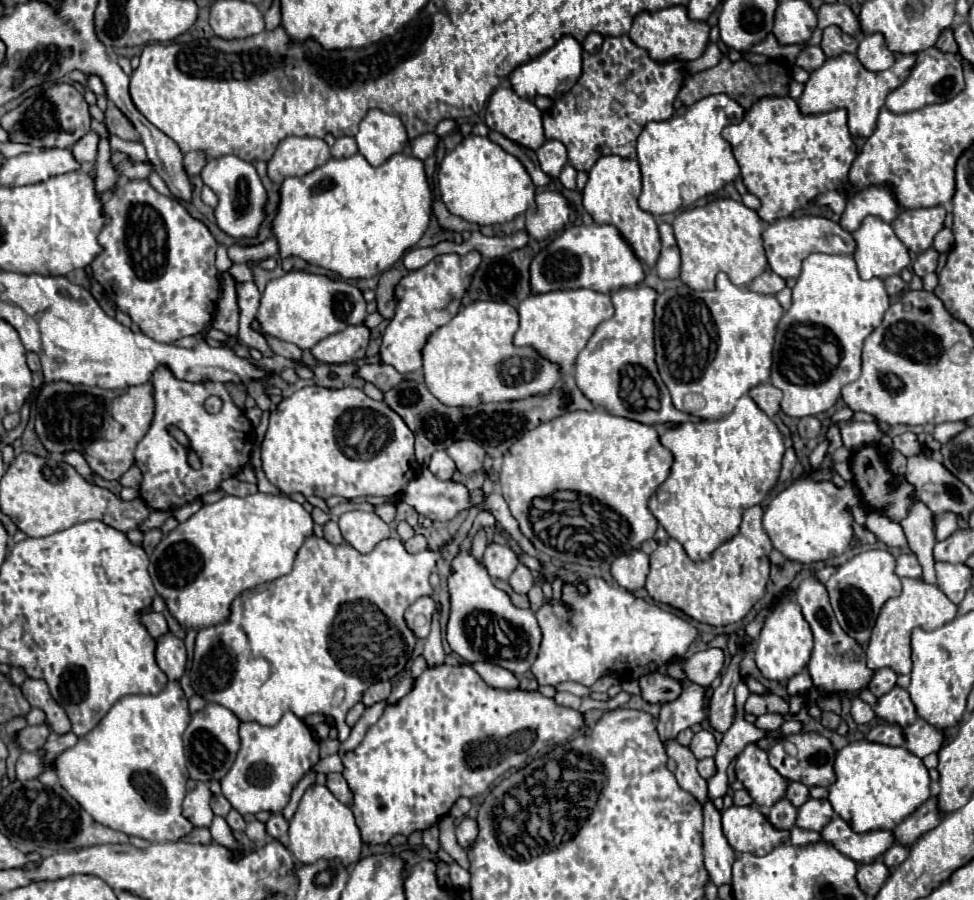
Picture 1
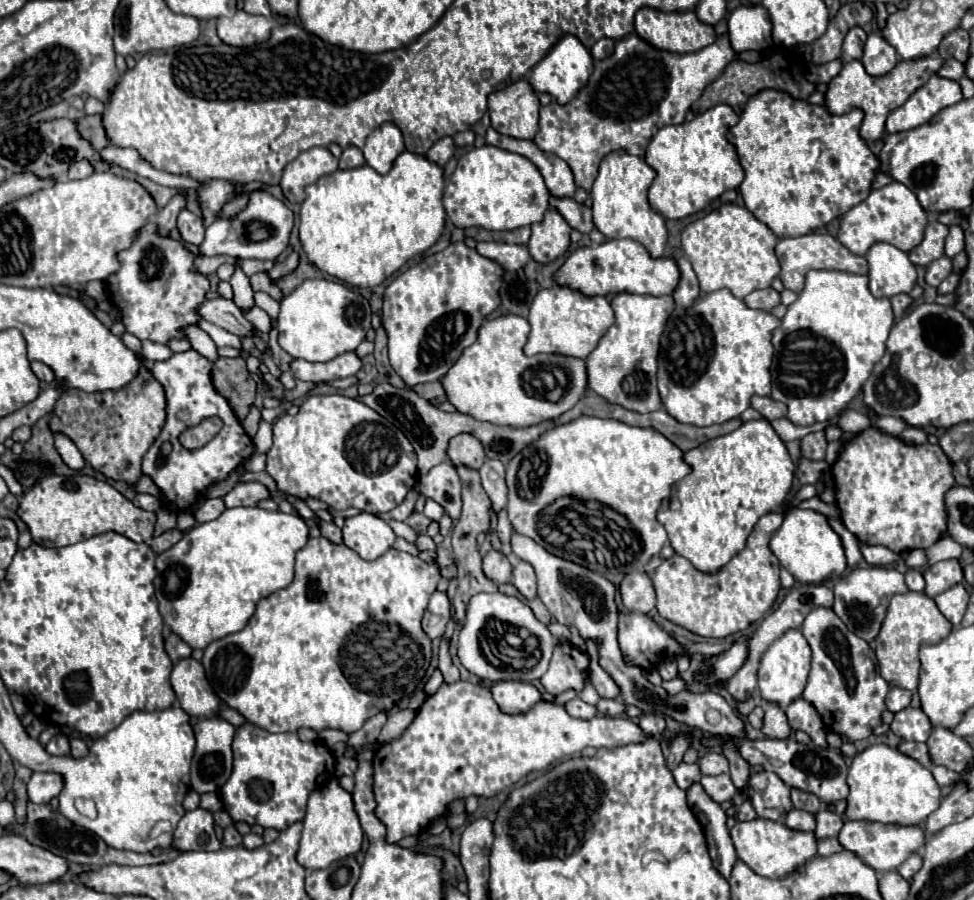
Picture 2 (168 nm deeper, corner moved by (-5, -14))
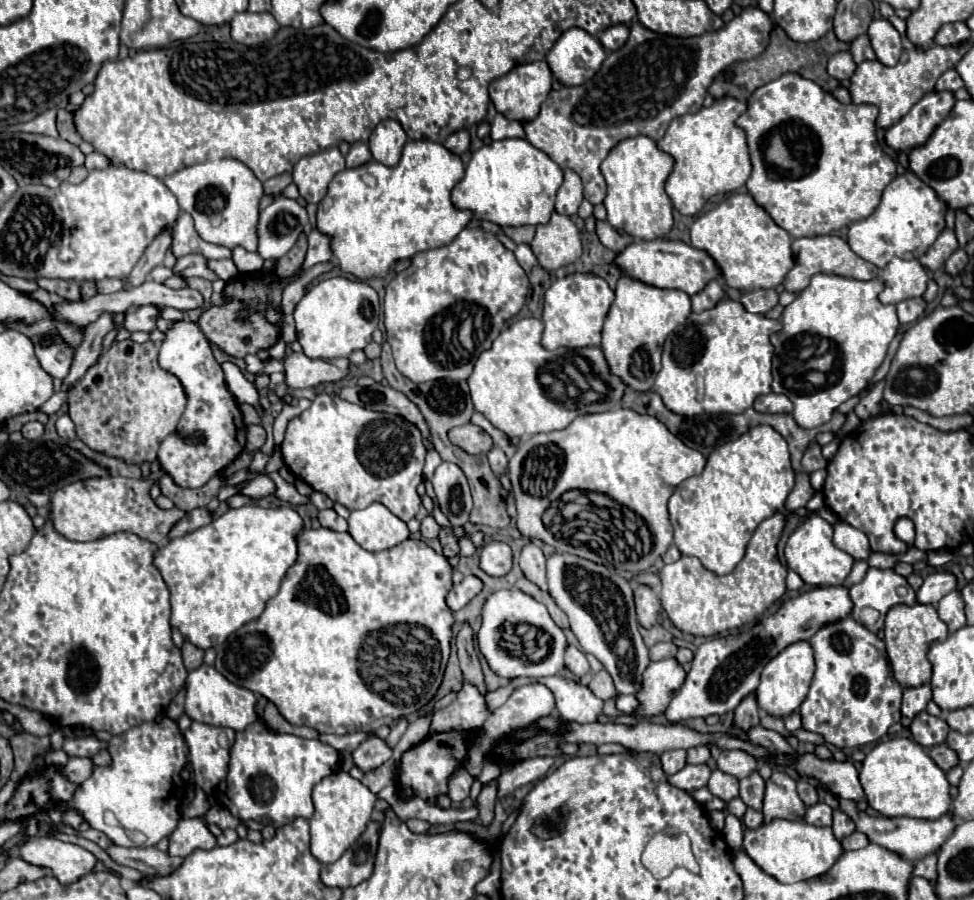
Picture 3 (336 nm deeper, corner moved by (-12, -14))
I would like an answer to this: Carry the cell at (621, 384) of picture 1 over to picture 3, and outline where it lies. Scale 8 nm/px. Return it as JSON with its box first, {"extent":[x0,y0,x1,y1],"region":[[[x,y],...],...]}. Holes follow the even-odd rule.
{"extent":[600,277,690,391],"region":[[[620,277],[616,285],[616,299],[604,321],[600,347],[606,355],[610,371],[626,383],[626,389],[650,391],[654,387],[654,377],[660,371],[662,343],[676,325],[686,321],[688,315],[690,297],[684,291],[656,289],[630,277]]]}

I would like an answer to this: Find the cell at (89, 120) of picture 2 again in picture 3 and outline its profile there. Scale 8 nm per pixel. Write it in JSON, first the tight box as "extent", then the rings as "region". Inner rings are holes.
{"extent":[58,109,84,145],"region":[[[58,109],[58,131],[60,131],[60,137],[74,143],[74,145],[80,145],[84,139],[78,135],[78,129],[74,127],[74,115],[66,109]]]}

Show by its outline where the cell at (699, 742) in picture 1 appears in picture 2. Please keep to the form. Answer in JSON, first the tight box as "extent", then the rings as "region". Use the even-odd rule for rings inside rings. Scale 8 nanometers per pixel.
{"extent":[699,751,729,775],"region":[[[709,751],[705,757],[699,759],[699,767],[703,775],[721,775],[721,773],[729,773],[729,761],[723,753],[715,753]]]}

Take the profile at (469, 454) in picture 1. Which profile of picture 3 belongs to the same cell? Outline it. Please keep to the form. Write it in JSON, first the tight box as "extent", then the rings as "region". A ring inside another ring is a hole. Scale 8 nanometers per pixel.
{"extent":[448,423,492,455],"region":[[[472,423],[450,429],[448,437],[456,447],[464,449],[470,455],[486,455],[492,449],[492,437]]]}

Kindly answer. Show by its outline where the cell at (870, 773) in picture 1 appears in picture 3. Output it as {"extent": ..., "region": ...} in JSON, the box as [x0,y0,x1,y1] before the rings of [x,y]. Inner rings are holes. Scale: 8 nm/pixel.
{"extent":[860,739,950,819],"region":[[[890,739],[878,743],[864,759],[860,769],[860,783],[866,793],[868,807],[884,817],[916,817],[940,819],[950,809],[950,783],[944,771],[928,757],[928,753],[912,739]]]}

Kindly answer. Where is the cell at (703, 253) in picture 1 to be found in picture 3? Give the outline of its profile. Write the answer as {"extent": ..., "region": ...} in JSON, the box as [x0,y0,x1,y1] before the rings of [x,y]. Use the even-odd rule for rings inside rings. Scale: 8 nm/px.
{"extent":[690,193,794,293],"region":[[[734,193],[728,199],[724,199],[716,209],[712,209],[708,213],[702,213],[690,227],[690,239],[692,239],[692,245],[696,249],[706,251],[716,261],[726,285],[732,287],[732,289],[738,289],[742,293],[754,291],[754,289],[774,289],[774,287],[778,287],[794,265],[794,257],[792,257],[792,251],[790,251],[792,237],[782,227],[778,227],[770,219],[770,215],[754,203],[754,199],[748,193]]]}

